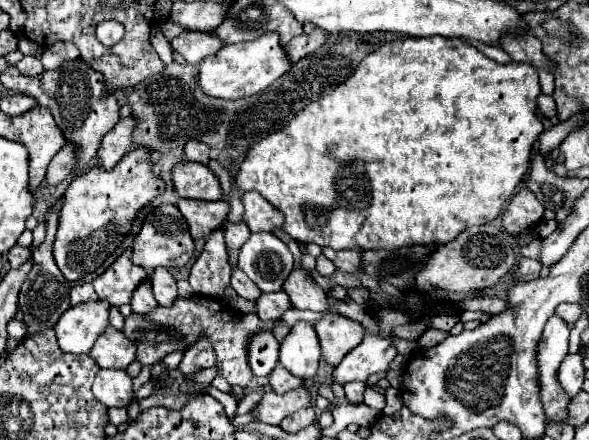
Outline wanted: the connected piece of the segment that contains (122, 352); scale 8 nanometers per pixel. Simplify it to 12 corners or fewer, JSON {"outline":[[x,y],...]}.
{"outline":[[107,327],[89,353],[101,369],[127,369],[135,345]]}

